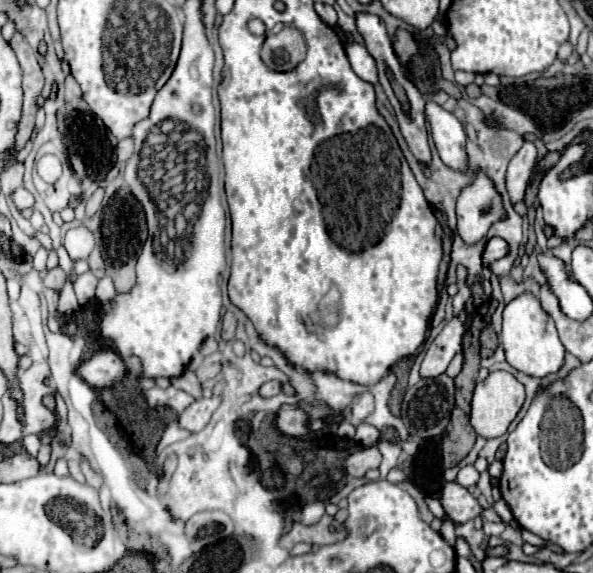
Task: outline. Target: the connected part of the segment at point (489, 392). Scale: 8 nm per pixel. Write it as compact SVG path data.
M490 372L486 380L476 384L474 390L474 398L472 398L472 414L470 414L470 424L476 430L478 436L482 438L498 438L502 434L506 434L510 422L516 418L516 414L520 412L522 404L524 404L526 392L522 382L518 382L510 372Z

